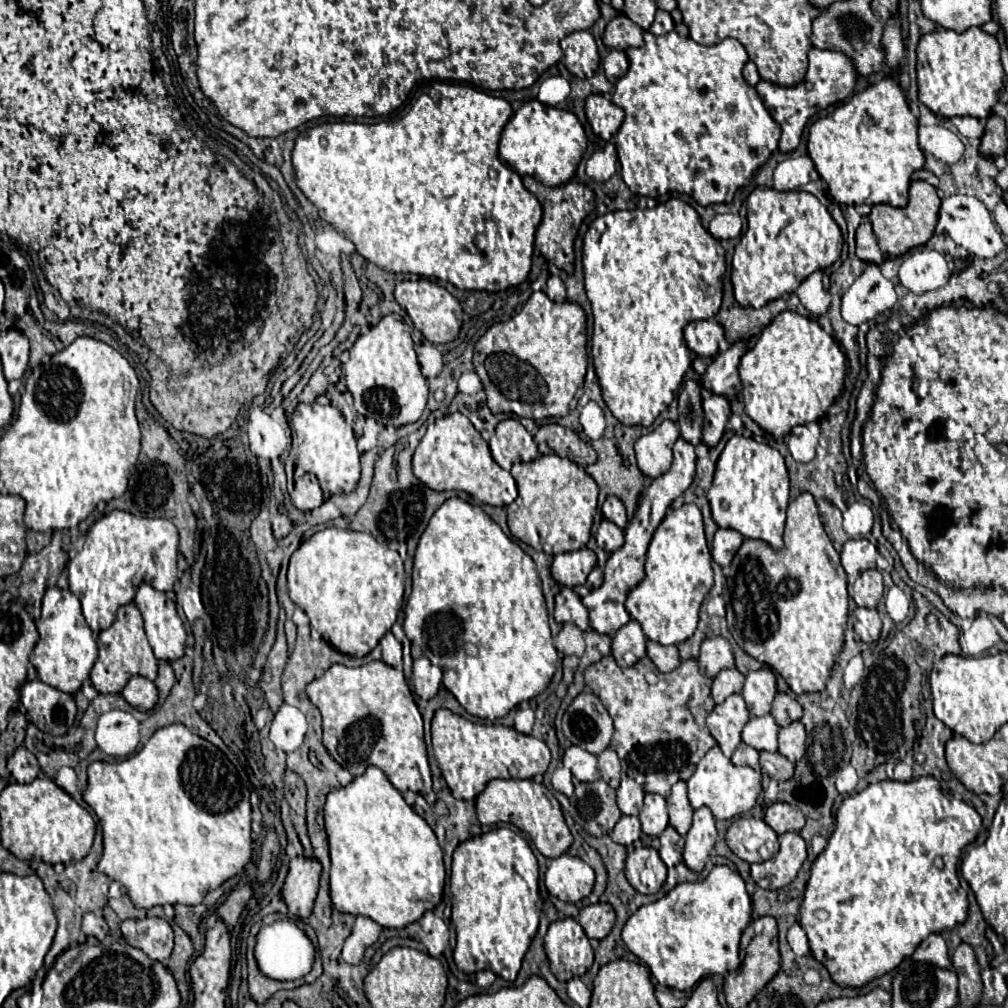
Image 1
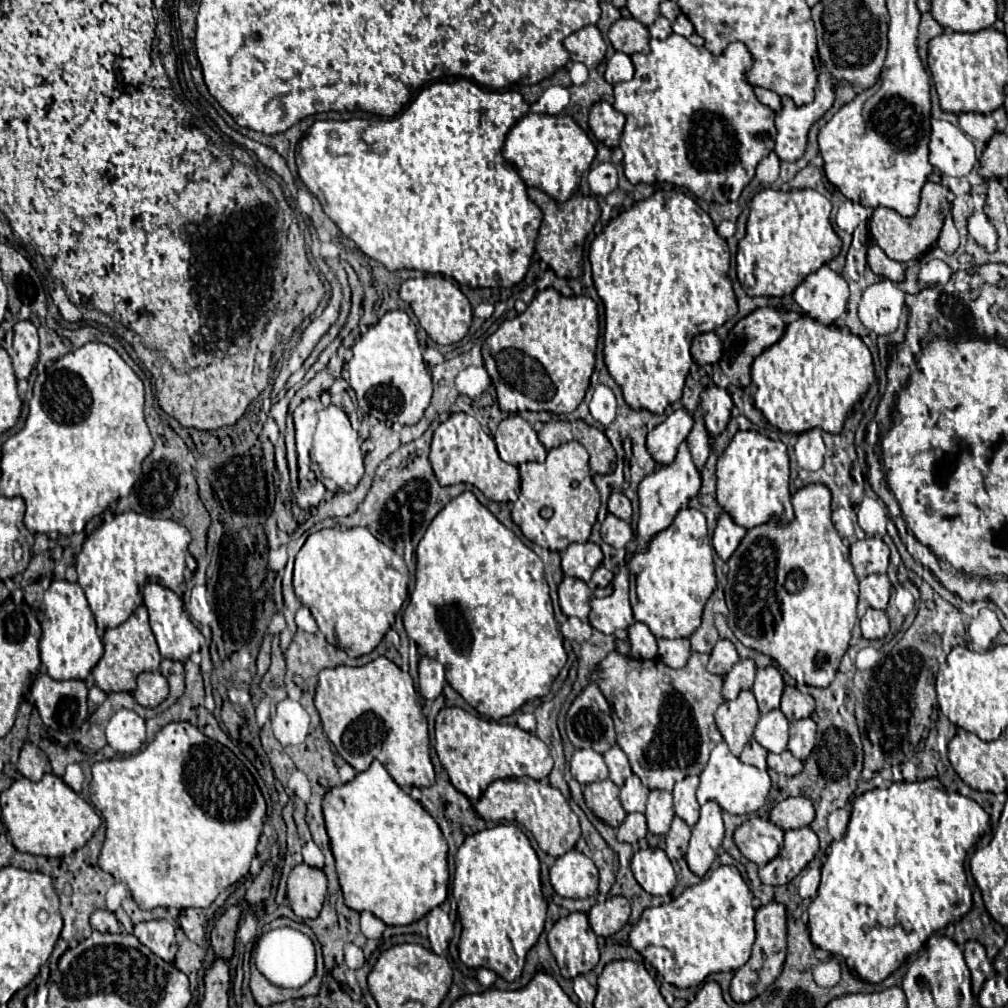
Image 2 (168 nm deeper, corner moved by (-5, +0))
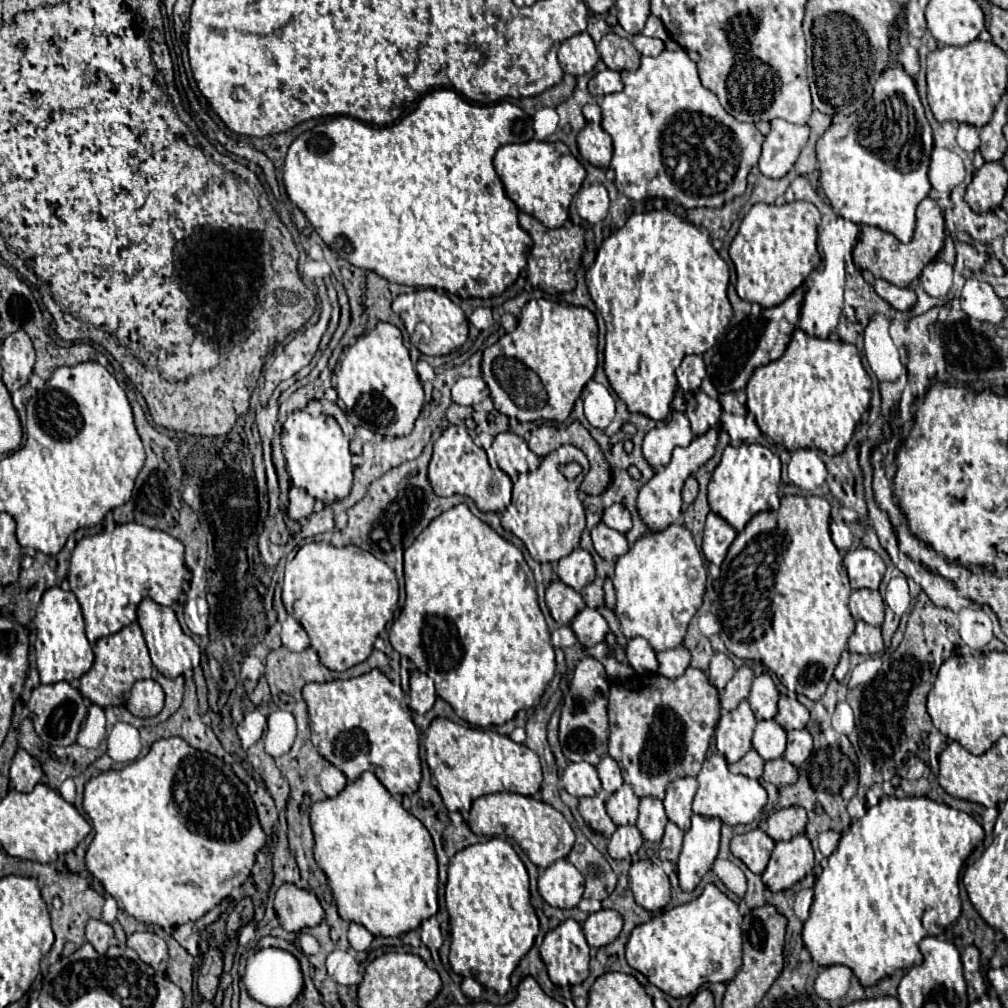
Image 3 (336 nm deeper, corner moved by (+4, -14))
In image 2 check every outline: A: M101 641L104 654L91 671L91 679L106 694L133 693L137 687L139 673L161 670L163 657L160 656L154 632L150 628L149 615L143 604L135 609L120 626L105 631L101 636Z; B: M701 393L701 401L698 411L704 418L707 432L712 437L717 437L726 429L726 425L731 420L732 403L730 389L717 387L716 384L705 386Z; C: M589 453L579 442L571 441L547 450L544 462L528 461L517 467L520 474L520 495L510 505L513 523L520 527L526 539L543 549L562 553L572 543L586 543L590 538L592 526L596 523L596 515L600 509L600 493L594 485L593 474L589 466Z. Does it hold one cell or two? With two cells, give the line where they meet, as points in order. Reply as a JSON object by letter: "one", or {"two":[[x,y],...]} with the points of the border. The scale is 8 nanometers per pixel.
{"A":"one","B":"one","C":"one"}

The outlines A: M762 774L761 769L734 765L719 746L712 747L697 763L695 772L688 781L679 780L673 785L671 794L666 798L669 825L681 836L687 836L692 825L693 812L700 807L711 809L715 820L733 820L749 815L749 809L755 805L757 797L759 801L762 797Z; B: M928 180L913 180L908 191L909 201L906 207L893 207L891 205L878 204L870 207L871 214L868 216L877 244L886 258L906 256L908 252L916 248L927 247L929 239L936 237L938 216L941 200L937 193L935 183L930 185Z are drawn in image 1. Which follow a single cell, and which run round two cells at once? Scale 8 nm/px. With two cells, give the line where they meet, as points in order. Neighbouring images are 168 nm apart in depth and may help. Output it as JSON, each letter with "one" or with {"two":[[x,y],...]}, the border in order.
{"A":{"two":[[686,782],[687,797],[693,810]]},"B":"one"}

